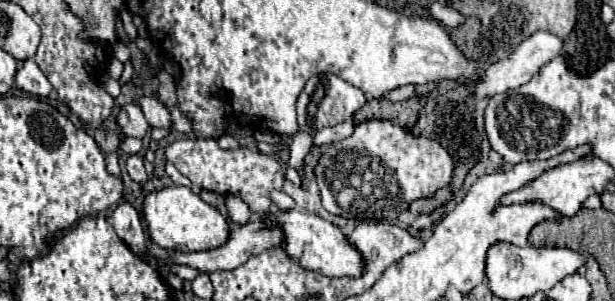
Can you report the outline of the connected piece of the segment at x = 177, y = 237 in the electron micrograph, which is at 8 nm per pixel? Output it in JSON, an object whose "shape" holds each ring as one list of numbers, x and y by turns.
{"shape":[[165,187,161,191,151,191,145,195,143,203,143,215,147,221,147,229,151,239,167,249,167,251,207,251,221,247,227,237,227,221,225,217,211,205,207,205,199,195,195,195,189,187]]}

